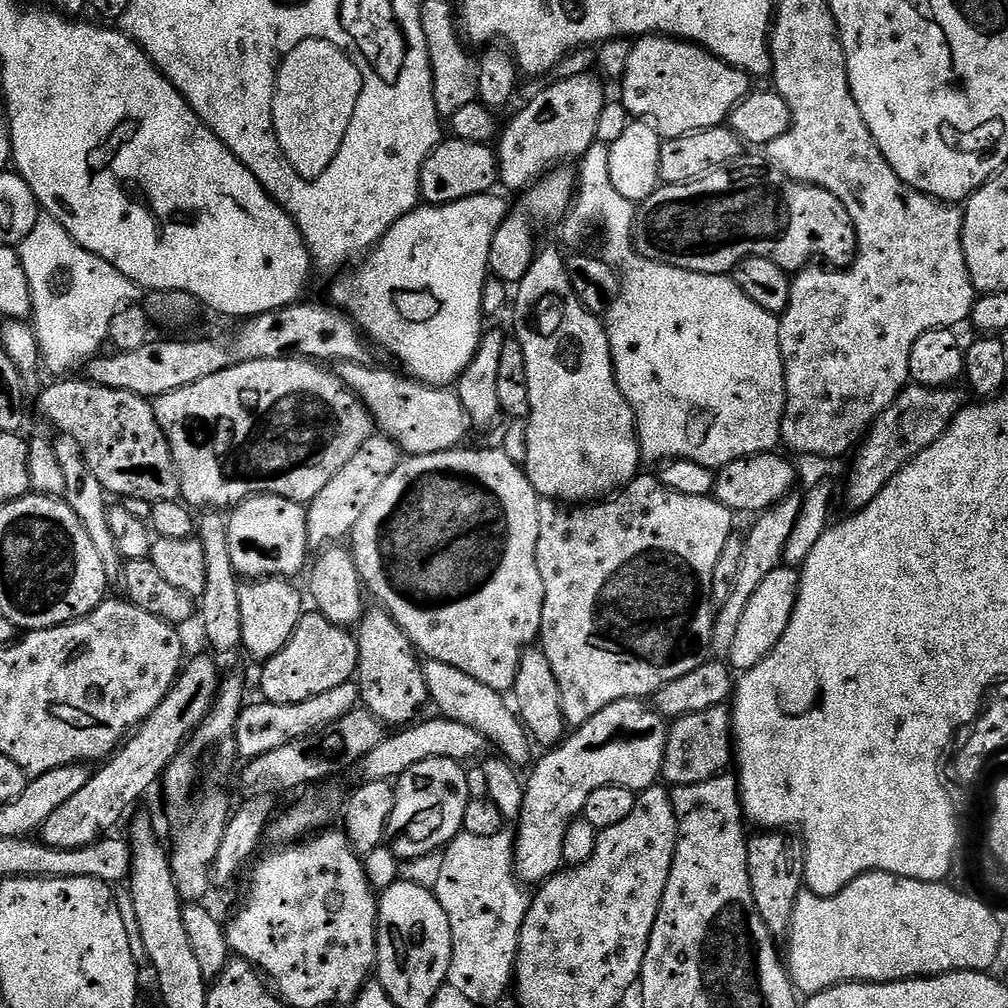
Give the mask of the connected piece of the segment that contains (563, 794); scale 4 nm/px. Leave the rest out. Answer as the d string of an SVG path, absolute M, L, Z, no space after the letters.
M643 699L619 700L606 706L606 710L594 714L594 718L590 718L585 724L569 731L559 744L545 751L548 753L540 761L537 759L531 765L532 777L526 780L524 805L518 819L520 829L516 828L514 832L515 873L525 885L539 886L565 867L562 846L566 830L583 813L586 798L590 798L594 790L611 784L647 786L661 779L669 727L669 721L651 703Z

